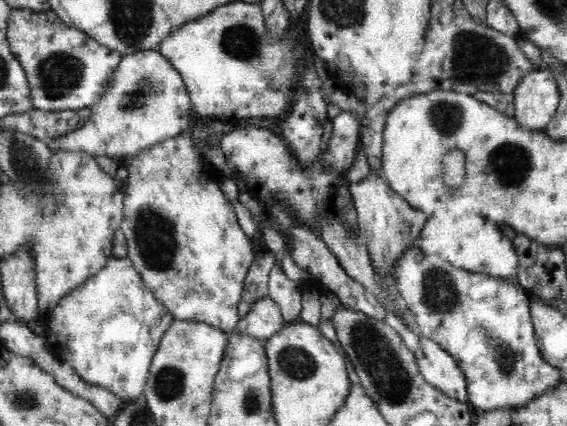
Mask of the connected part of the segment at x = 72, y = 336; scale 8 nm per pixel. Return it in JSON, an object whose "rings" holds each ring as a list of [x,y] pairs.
{"rings":[[[113,257],[99,273],[60,300],[58,307],[54,309],[54,315],[45,325],[44,336],[52,354],[71,364],[84,381],[107,389],[124,401],[130,402],[142,397],[154,355],[172,321],[172,312],[146,288],[132,260],[128,257]]]}

